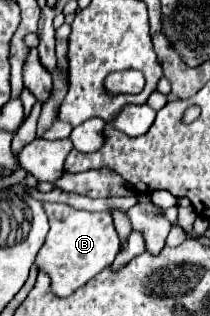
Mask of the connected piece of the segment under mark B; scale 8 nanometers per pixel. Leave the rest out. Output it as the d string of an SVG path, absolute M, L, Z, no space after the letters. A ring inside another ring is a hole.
M44 202L42 206L50 220L50 232L34 264L40 272L50 276L52 292L60 298L66 298L114 262L114 256L120 252L120 240L114 230L112 214L108 212L84 212L68 204L50 202Z

